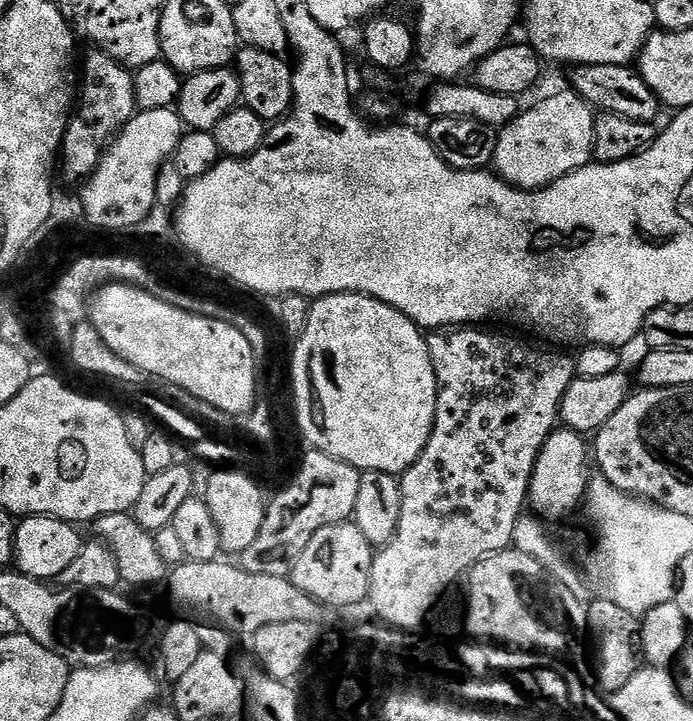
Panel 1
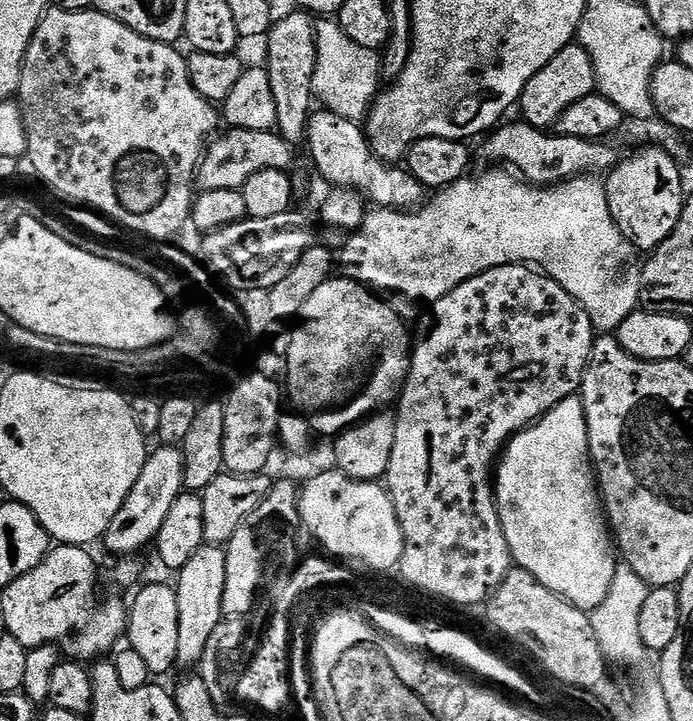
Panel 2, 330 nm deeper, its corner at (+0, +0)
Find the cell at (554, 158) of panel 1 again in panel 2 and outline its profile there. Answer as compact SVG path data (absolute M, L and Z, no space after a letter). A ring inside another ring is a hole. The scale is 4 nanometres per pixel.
M500 171L504 172L484 172L477 180L465 178L454 182L449 188L439 189L433 195L436 196L433 200L431 197L431 199L421 204L415 210L373 207L365 215L364 223L349 235L352 237L345 242L344 249L338 252L338 268L339 271L340 268L344 271L341 272L343 279L355 280L356 283L365 285L380 294L389 292L390 295L397 296L398 299L405 300L408 304L425 304L425 306L431 306L437 304L442 298L446 298L446 294L450 294L450 290L462 286L462 282L466 282L486 270L494 270L498 266L506 266L507 264L527 264L529 266L535 266L550 278L554 278L554 282L561 284L566 290L566 294L573 296L590 314L592 327L596 329L597 333L615 333L616 328L622 326L622 322L626 322L626 318L630 318L630 314L634 314L641 307L640 278L635 271L633 273L628 272L632 268L634 249L632 243L622 234L622 230L618 230L618 226L614 222L614 214L610 214L610 202L606 202L604 180L589 174L587 176L575 176L573 180L565 180L563 184L537 186L517 178L511 171Z

